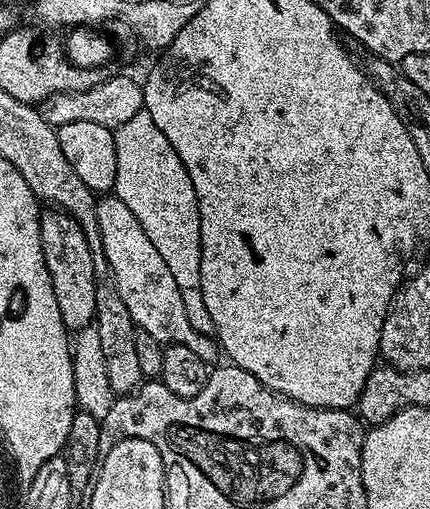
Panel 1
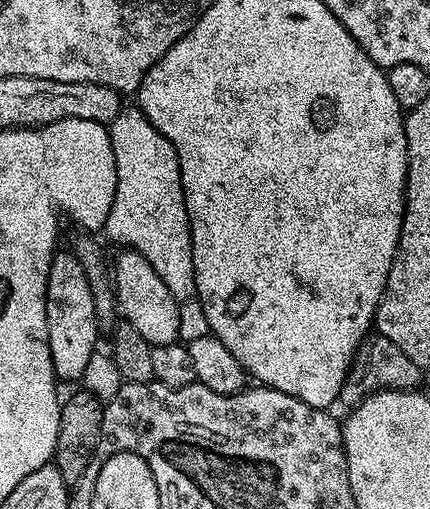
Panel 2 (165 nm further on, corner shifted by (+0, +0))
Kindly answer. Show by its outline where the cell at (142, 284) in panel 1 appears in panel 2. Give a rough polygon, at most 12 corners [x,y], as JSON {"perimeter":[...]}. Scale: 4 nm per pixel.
{"perimeter":[[143,255],[114,274],[121,313],[149,344],[179,337],[179,305]]}

